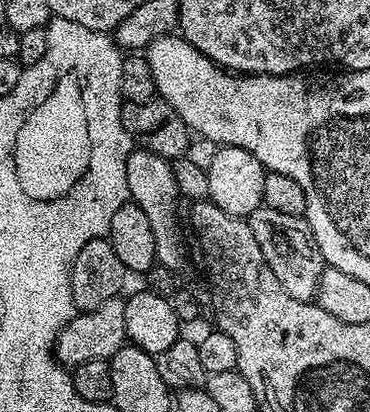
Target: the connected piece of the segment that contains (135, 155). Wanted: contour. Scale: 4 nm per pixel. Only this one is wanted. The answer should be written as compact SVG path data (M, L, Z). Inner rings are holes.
M135 148L126 161L128 171L128 191L130 201L148 215L148 223L152 223L152 235L158 252L157 264L180 270L186 261L186 245L182 242L182 229L178 226L178 204L180 198L176 179L172 175L172 164L167 158L148 152L147 149Z

